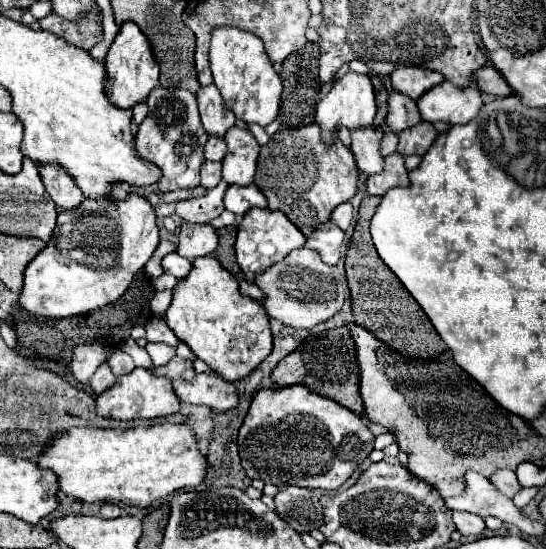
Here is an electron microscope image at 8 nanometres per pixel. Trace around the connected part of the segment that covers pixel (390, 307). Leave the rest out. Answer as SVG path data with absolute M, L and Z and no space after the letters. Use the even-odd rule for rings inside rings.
M366 196L358 210L356 230L350 238L346 252L346 278L350 286L352 314L354 322L366 330L370 330L376 338L388 344L392 350L402 352L406 358L434 358L446 350L446 344L438 336L436 328L418 306L418 302L410 296L410 292L402 286L402 282L386 270L386 264L378 258L374 244L370 242L370 220L380 204L378 196Z

